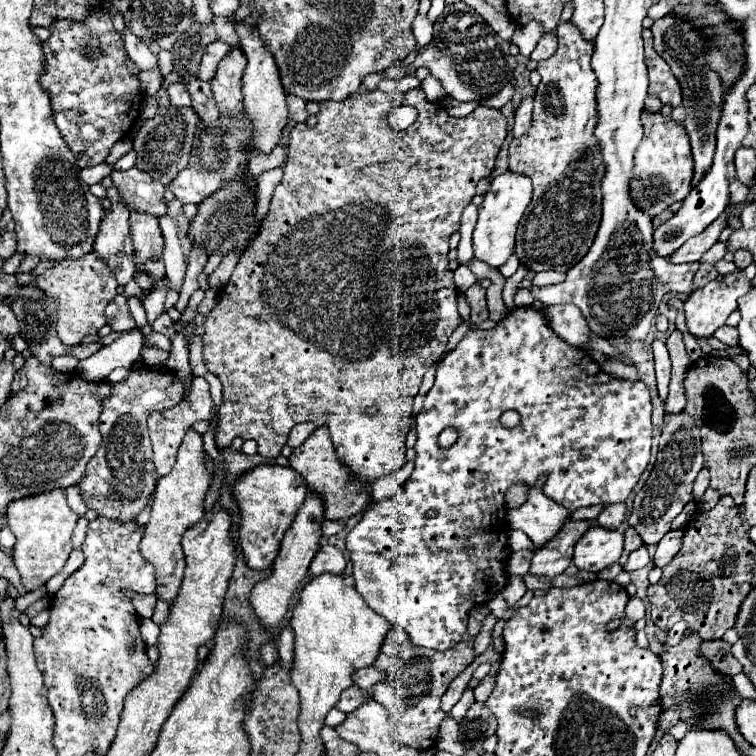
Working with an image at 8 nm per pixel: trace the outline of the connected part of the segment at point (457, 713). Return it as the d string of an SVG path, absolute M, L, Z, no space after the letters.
M466 690L464 694L462 694L462 698L454 704L454 708L452 708L452 718L456 720L456 722L460 722L462 718L464 718L464 714L466 714L466 710L470 708L474 704L474 694L472 694L472 690Z

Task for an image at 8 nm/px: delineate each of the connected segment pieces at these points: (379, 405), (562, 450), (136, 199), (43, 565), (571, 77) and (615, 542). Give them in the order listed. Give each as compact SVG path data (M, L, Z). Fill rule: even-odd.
M414 88L414 90L408 90L408 92L396 90L396 92L392 92L392 94L374 90L374 92L362 92L362 94L358 94L358 96L350 96L350 98L342 100L342 102L332 102L332 100L330 100L330 102L322 102L322 104L320 104L320 112L318 112L318 122L316 122L314 128L308 128L306 124L296 124L296 126L292 128L292 132L290 132L290 142L288 142L288 158L286 158L286 164L284 164L284 178L282 178L282 182L280 182L280 184L276 186L276 190L274 190L274 196L272 196L272 202L270 202L270 212L268 212L268 216L264 218L264 222L262 222L262 226L260 226L260 232L256 234L256 238L250 240L250 244L248 244L246 252L242 254L242 258L240 258L236 270L232 272L228 284L220 290L220 300L218 300L218 304L212 308L212 312L206 316L206 320L204 320L204 324L202 324L202 326L204 326L204 334L202 334L202 342L204 342L204 350L202 350L204 364L206 364L206 368L208 368L208 370L222 382L222 386L224 386L224 402L222 402L222 406L218 408L220 420L218 420L218 428L216 428L216 448L218 448L218 450L228 448L230 442L232 442L232 438L240 436L240 438L244 438L244 440L248 440L248 438L256 440L256 442L258 442L258 452L260 452L262 456L276 458L276 456L280 454L282 446L286 444L290 430L292 430L296 424L300 424L300 422L312 422L312 424L316 424L316 426L324 426L324 424L326 424L326 428L328 428L328 432L330 432L330 436L332 436L332 442L334 442L338 460L340 460L360 482L364 482L364 484L372 484L374 480L378 480L378 478L382 478L382 476L388 476L388 474L396 472L398 468L402 468L402 466L406 464L408 416L412 414L414 396L416 396L416 392L418 392L418 388L420 388L420 384L422 384L424 372L428 370L428 366L430 366L432 362L440 360L440 356L446 352L446 344L448 344L450 334L452 334L454 328L462 322L462 318L460 318L460 314L458 314L458 308L456 308L458 290L456 290L454 282L452 282L452 270L448 268L448 258L446 258L446 252L448 252L448 238L450 238L452 232L456 232L456 230L460 228L462 210L470 204L472 196L476 194L476 184L478 184L478 180L486 178L486 176L492 172L494 160L496 160L496 156L498 156L498 150L500 150L504 138L506 138L506 118L500 114L500 110L482 106L482 108L476 108L472 114L464 116L464 118L454 118L454 116L448 116L446 110L444 110L440 104L430 104L430 102L426 100L422 88ZM400 104L408 104L408 106L414 106L414 108L418 110L416 122L414 122L408 130L404 130L404 132L394 130L394 128L390 126L390 122L388 122L390 110L392 110L394 106L400 106Z
M516 308L514 314L506 316L502 322L496 324L496 328L492 330L468 330L468 334L460 340L460 344L446 352L444 358L438 362L436 368L436 380L434 386L430 388L430 392L424 398L424 408L422 412L416 414L416 432L418 432L418 442L416 442L416 468L412 472L412 476L408 478L406 488L396 494L390 500L378 502L378 504L370 504L362 516L362 520L352 528L352 532L346 538L346 548L350 552L350 558L354 562L354 582L356 582L356 590L362 594L362 598L366 600L366 604L376 610L378 614L382 614L386 620L390 620L396 628L402 628L404 632L408 632L412 644L416 646L424 646L424 648L434 648L434 650L448 650L452 648L462 634L466 632L466 618L468 612L478 606L488 602L498 590L504 588L504 584L508 582L506 578L506 558L510 554L508 550L508 528L506 528L506 506L504 506L504 494L510 488L510 484L514 482L522 482L526 486L532 486L538 478L546 476L544 482L544 494L550 496L554 502L562 504L568 510L578 510L584 506L592 506L592 504L616 504L616 502L624 502L628 498L628 494L632 492L632 488L636 486L640 474L644 472L648 460L650 460L650 442L652 442L652 404L650 404L650 392L648 386L642 380L622 380L622 378L614 378L608 376L600 370L600 366L586 356L586 352L582 348L574 348L570 344L566 344L564 340L560 340L548 326L544 320L544 314L534 310L534 308ZM506 410L518 410L522 416L522 422L516 428L504 428L500 424L500 414ZM444 428L456 428L458 432L458 440L456 444L452 444L450 448L442 450L436 442L438 434ZM428 510L436 510L438 514L434 518L428 518L426 512Z
M130 168L126 172L114 170L110 178L114 182L114 188L120 192L122 202L132 212L146 212L158 218L166 214L166 204L162 200L164 186L158 180L150 178L146 172L138 168Z
M52 490L38 496L20 498L8 504L6 524L16 536L12 558L22 576L22 584L26 586L26 590L38 590L64 568L72 552L70 536L76 526L76 520L78 516L68 508L64 490Z
M570 22L556 30L558 50L552 58L538 62L542 76L534 96L532 128L526 136L510 142L510 170L532 178L534 196L528 204L516 234L520 264L532 272L568 272L580 262L600 224L600 180L604 164L592 136L596 124L596 76L590 68L592 42L586 42Z
M592 526L574 546L574 564L580 570L600 572L618 562L624 550L624 536L618 530Z

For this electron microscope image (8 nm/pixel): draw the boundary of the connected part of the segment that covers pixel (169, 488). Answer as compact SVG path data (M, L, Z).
M188 430L178 456L176 464L170 470L170 474L158 478L156 492L154 492L154 502L150 510L150 520L144 526L144 534L140 540L140 554L144 560L148 560L156 568L156 596L166 600L166 604L172 604L174 598L178 596L178 588L182 584L182 572L186 568L184 554L182 554L182 536L184 532L198 524L200 518L204 518L204 496L210 486L210 476L204 468L204 448L202 448L202 436L194 430Z

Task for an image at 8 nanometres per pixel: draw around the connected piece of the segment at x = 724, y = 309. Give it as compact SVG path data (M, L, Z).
M734 270L730 274L720 274L712 282L708 282L704 288L694 290L688 300L684 302L684 314L686 314L686 324L690 334L694 336L712 336L716 328L726 324L726 318L738 308L738 298L748 294L752 290L750 278L744 274L744 270Z

